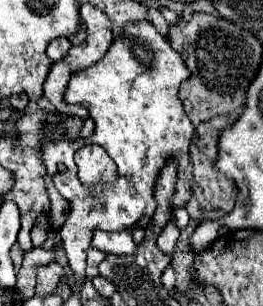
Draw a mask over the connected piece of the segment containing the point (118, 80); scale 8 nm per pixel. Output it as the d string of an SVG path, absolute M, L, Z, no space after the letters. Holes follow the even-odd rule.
M149 21L127 23L125 33L113 39L105 61L97 61L95 65L71 75L65 91L65 103L83 105L89 111L89 117L95 123L89 143L101 145L109 153L109 157L115 161L118 174L114 188L85 186L77 179L73 155L81 145L87 143L87 139L59 139L41 145L49 177L53 179L57 191L71 203L71 213L67 215L59 235L67 251L69 265L77 277L77 287L85 277L85 255L91 247L91 235L95 229L123 231L133 227L141 215L153 217L153 185L169 157L177 157L179 161L179 181L171 205L181 207L189 201L191 187L185 179L185 167L189 163L187 149L193 137L193 125L177 97L179 85L187 77L189 69L181 55L171 49L169 41L161 37ZM59 163L67 167L65 173L57 173Z

